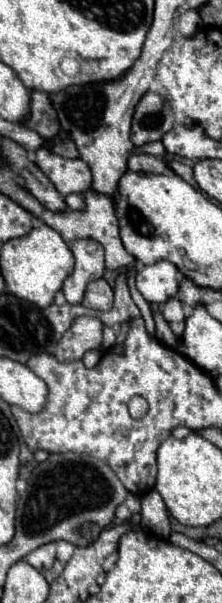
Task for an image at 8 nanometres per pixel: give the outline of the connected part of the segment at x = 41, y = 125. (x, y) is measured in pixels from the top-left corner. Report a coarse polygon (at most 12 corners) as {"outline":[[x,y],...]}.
{"outline":[[31,93],[25,125],[51,139],[61,131],[47,93]]}

